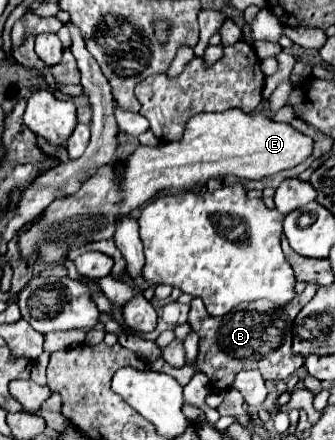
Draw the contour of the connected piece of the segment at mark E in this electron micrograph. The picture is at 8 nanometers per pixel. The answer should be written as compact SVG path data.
M241 109L223 113L199 113L189 119L183 139L177 143L161 143L157 147L139 145L137 151L125 161L123 177L117 177L113 165L101 167L83 187L65 199L53 201L39 223L33 223L27 233L21 235L21 255L27 259L37 251L43 263L63 263L67 253L79 249L91 241L111 239L115 223L123 215L129 215L135 207L147 203L159 191L187 191L197 185L205 185L213 177L235 175L239 179L263 179L279 171L293 169L303 163L313 149L313 139L295 131L287 123L275 123L263 113L245 115Z

